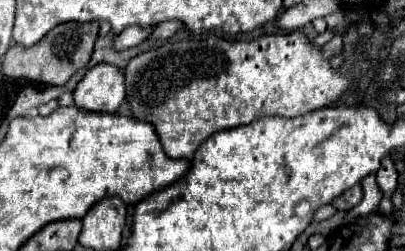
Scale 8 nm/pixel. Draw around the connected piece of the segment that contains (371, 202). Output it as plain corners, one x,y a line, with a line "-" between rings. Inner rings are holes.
376,174
366,176
366,180
362,180
360,184
362,184
362,190
364,190
364,196
362,196
360,204
358,204
354,210
348,212
344,224
352,222
352,220
356,220
356,218
360,218
360,216
368,216
368,214
372,214
372,212
378,210
378,204
380,204
380,200
382,200
382,192
380,192
380,188
378,188
378,184
376,184

